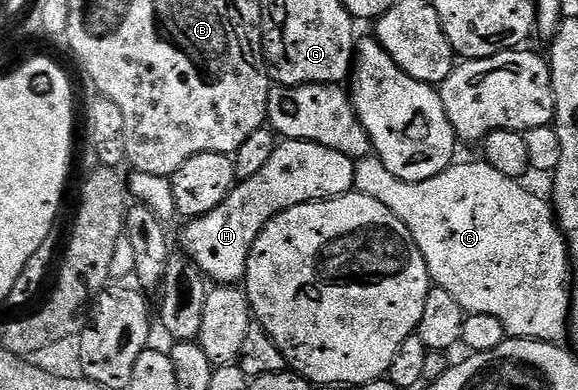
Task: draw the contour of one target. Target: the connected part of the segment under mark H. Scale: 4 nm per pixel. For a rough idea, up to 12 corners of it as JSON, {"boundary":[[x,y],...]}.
{"boundary":[[299,139],[182,231],[207,280],[238,285],[281,211],[354,191],[355,160]]}

